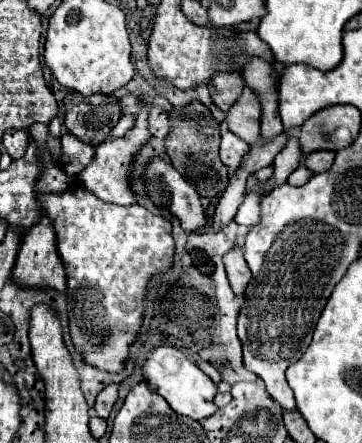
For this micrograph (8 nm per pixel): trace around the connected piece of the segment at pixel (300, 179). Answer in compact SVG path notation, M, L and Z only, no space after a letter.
M301 165L301 167L297 167L297 169L291 173L291 177L287 179L287 183L289 183L289 185L299 187L299 185L305 185L311 177L313 177L313 173L311 173L305 165Z

